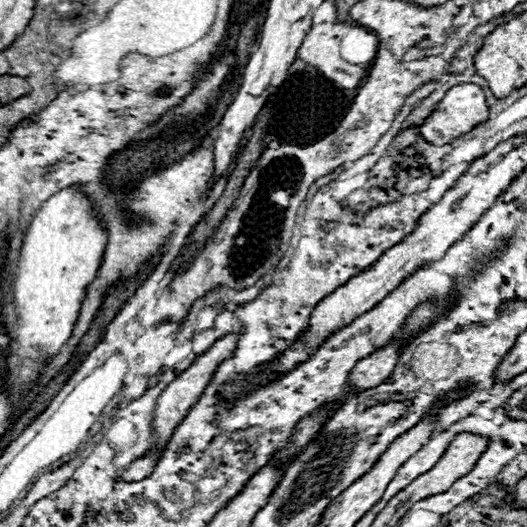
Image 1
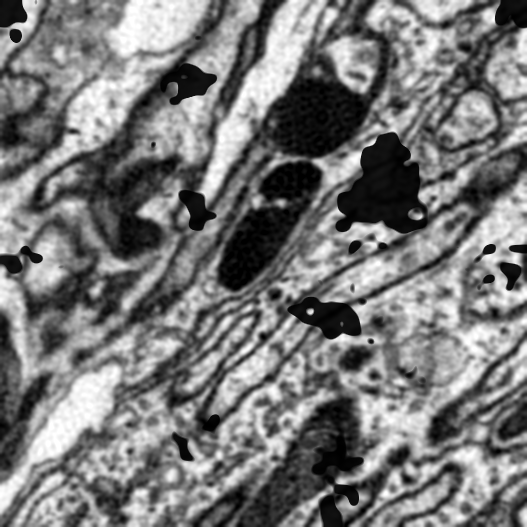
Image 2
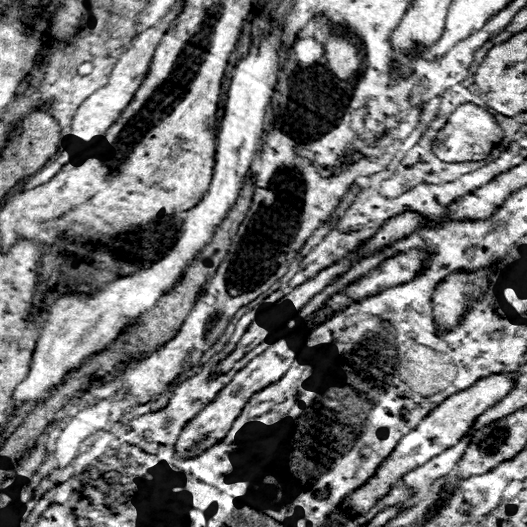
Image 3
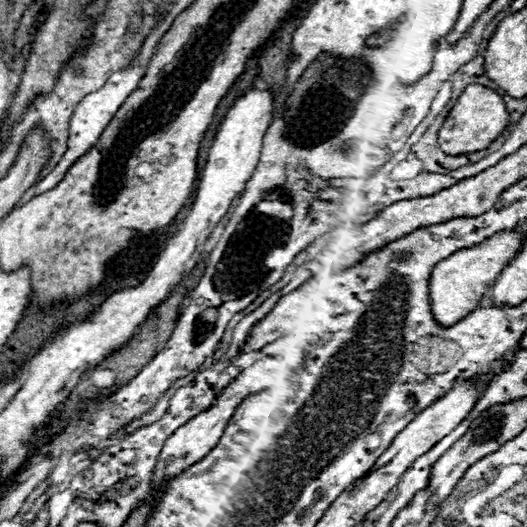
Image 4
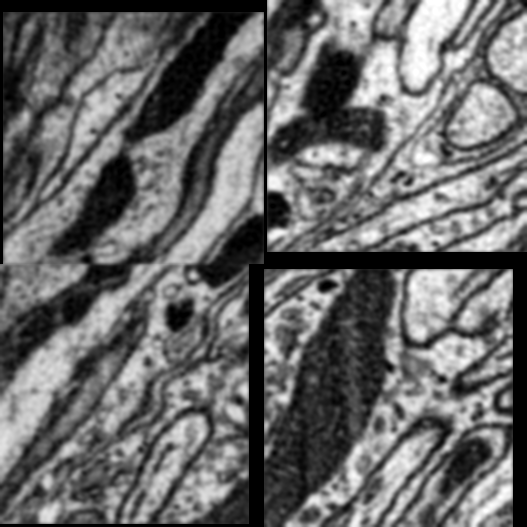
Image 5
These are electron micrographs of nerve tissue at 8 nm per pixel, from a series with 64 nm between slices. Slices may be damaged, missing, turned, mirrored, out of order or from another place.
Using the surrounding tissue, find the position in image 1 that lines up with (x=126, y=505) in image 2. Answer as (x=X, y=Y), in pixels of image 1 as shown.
(x=127, y=519)

